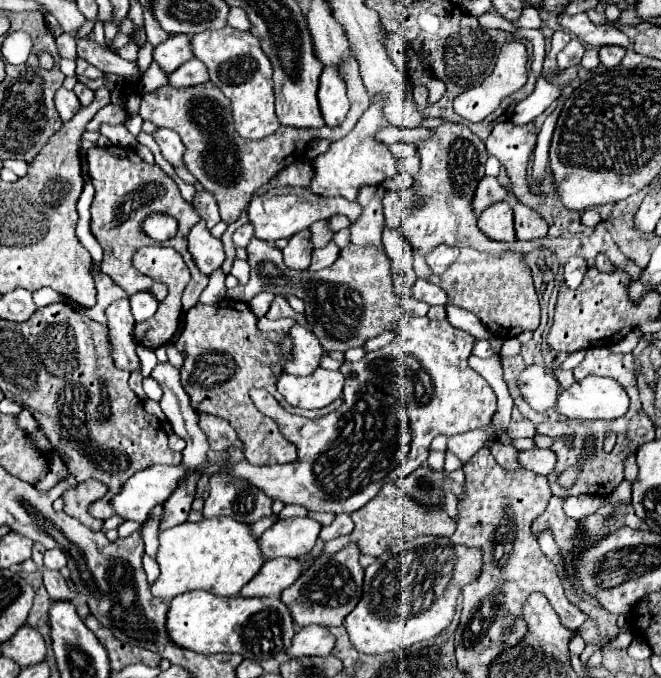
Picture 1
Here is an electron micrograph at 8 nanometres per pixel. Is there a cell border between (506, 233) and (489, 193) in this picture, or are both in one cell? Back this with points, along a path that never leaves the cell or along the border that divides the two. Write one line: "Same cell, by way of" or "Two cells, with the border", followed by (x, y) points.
Two cells, with the border (477, 219), (481, 216), (481, 213), (484, 212), (485, 209), (490, 208), (490, 206), (493, 206), (494, 204), (503, 201), (510, 202)

